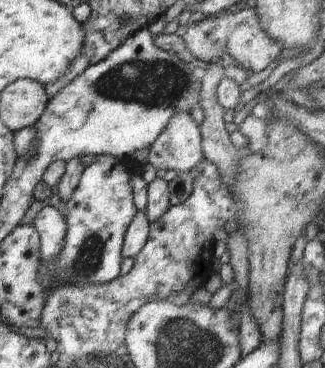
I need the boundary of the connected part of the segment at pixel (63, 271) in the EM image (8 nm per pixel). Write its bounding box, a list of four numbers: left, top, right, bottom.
[39,155,139,291]

